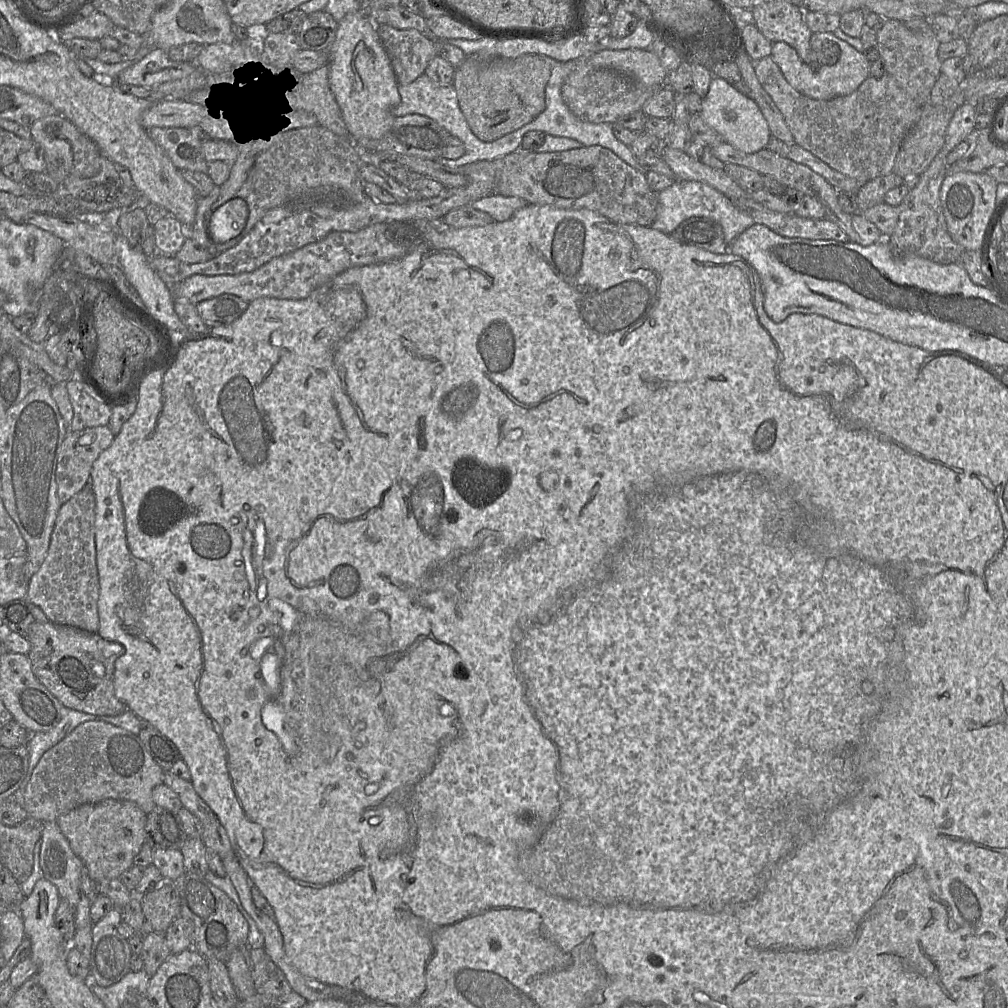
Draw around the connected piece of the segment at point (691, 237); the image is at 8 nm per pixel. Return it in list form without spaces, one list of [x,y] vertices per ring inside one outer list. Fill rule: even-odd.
[[[691,217],[683,221],[670,235],[683,245],[715,254],[726,253],[729,246],[721,225],[706,217]]]

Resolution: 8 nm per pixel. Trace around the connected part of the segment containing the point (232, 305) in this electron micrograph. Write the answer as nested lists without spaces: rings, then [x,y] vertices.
[[[222,294],[196,304],[198,314],[209,327],[226,326],[237,320],[248,308],[246,301],[232,294]]]

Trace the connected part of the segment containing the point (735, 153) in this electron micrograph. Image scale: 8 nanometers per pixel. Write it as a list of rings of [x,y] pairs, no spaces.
[[[721,142],[711,146],[713,155],[724,164],[737,164],[755,170],[763,176],[770,176],[780,184],[787,186],[807,196],[814,196],[820,200],[825,208],[825,218],[839,226],[849,237],[849,242],[858,243],[858,235],[852,226],[852,215],[845,213],[838,202],[837,190],[821,175],[812,171],[809,167],[797,163],[789,158],[769,149],[762,149],[756,153],[744,153],[732,145]]]

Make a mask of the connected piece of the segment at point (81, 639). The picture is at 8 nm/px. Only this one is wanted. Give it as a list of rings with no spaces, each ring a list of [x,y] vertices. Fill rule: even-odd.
[[[34,621],[29,626],[26,639],[31,645],[26,656],[30,660],[33,674],[64,707],[101,716],[116,716],[128,710],[127,706],[116,697],[113,684],[114,663],[118,657],[124,654],[123,645],[106,640],[98,633],[38,621]]]

